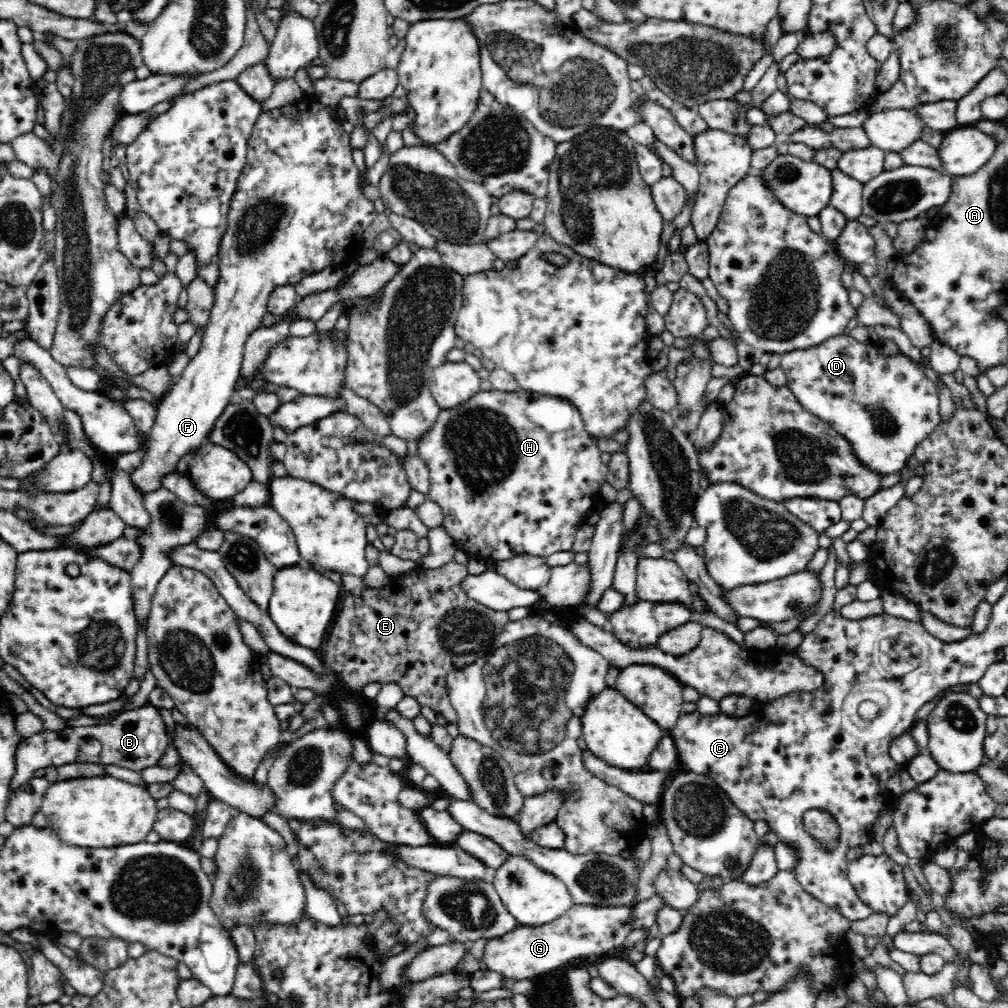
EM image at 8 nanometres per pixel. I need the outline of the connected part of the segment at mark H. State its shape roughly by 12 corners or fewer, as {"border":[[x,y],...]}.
{"border":[[480,390],[417,443],[478,560],[571,551],[608,466],[572,401]]}

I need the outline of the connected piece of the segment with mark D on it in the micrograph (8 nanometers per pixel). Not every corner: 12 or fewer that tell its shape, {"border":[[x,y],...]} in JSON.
{"border":[[840,334],[786,352],[797,402],[860,463],[902,471],[940,425],[901,352]]}

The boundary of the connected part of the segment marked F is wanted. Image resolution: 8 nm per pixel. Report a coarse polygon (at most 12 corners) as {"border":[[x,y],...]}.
{"border":[[315,95],[266,110],[198,352],[132,481],[207,442],[277,286],[356,262],[380,204]]}

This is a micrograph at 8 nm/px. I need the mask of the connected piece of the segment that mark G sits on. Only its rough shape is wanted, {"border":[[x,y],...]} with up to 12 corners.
{"border":[[574,903],[540,927],[490,939],[482,960],[516,981],[580,956],[632,930],[631,907]]}

